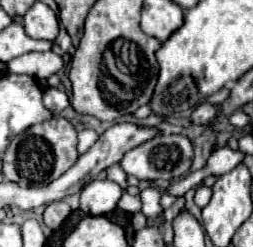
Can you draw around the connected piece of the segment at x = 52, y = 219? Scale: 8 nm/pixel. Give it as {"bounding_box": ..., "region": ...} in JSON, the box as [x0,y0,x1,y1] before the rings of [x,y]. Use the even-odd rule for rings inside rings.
{"bounding_box":[43,201,71,231],"region":[[[53,201],[47,205],[43,217],[45,217],[45,225],[55,231],[61,227],[61,223],[67,219],[67,215],[71,213],[71,207],[65,201]]]}

